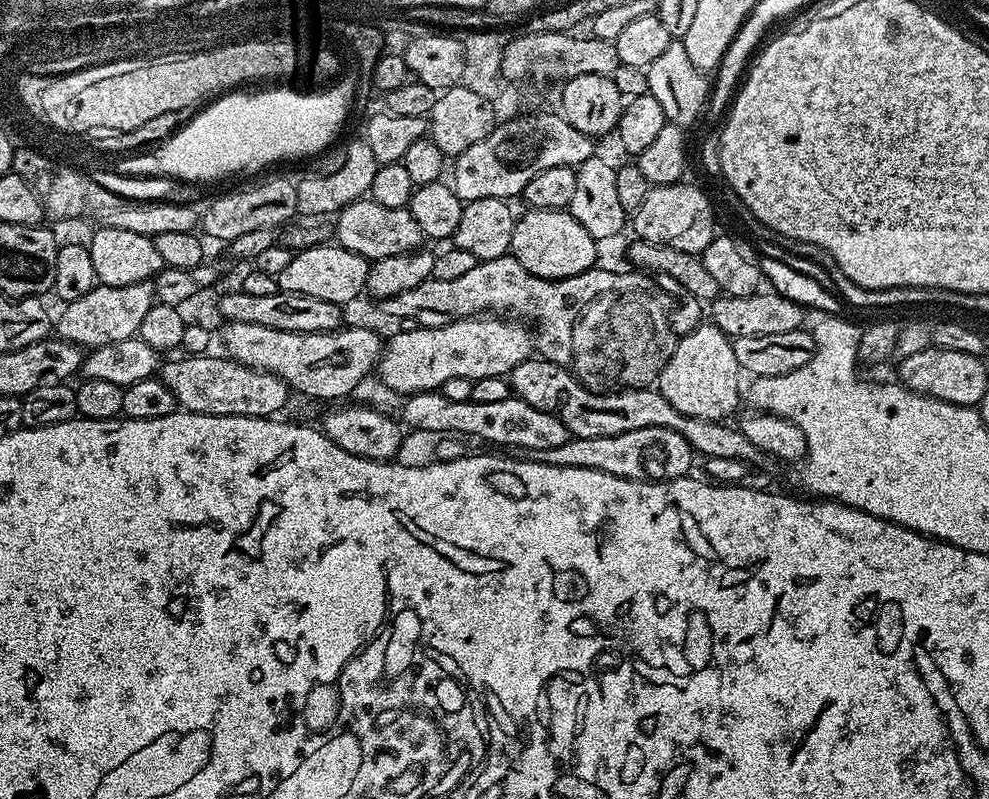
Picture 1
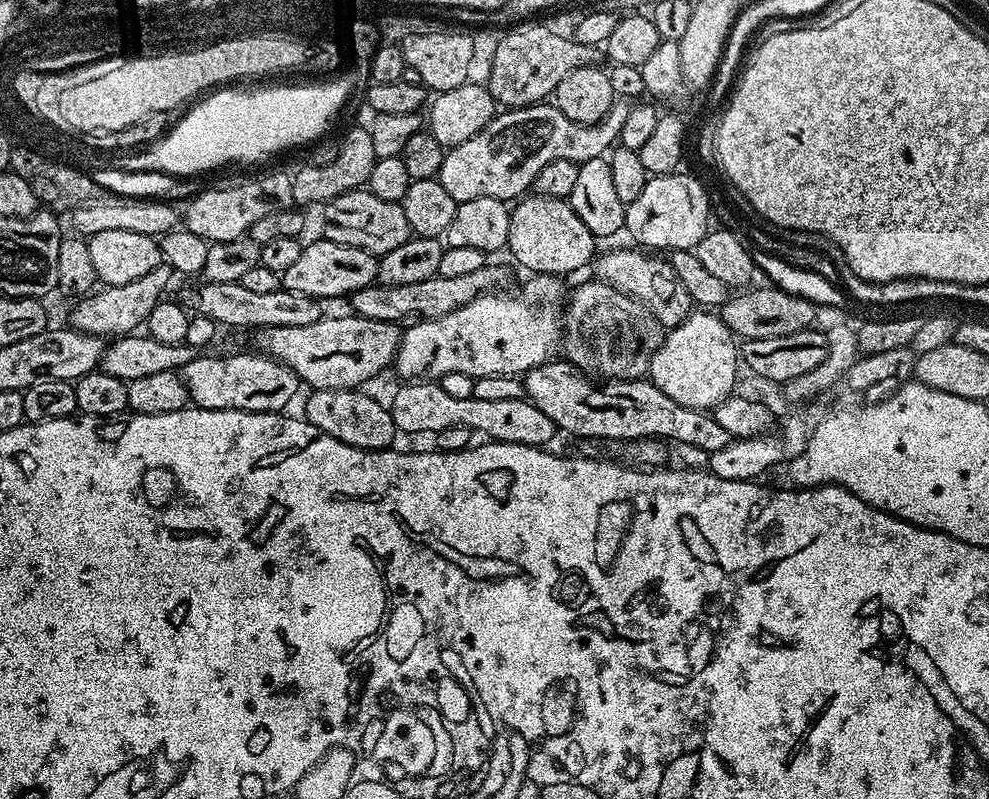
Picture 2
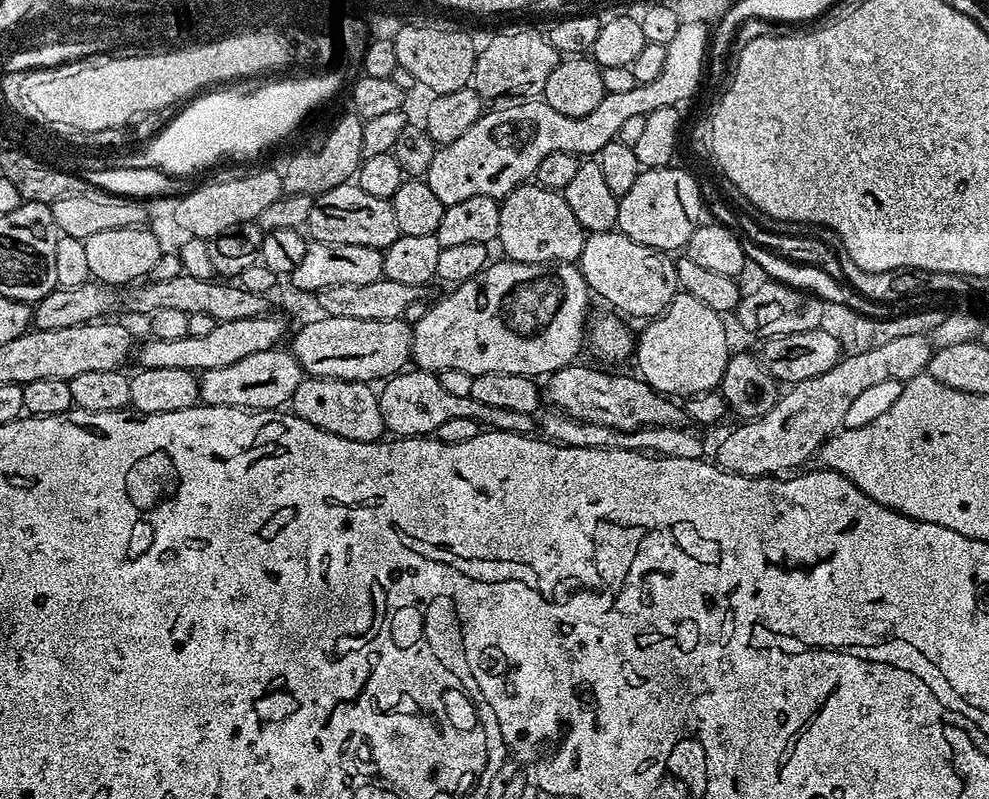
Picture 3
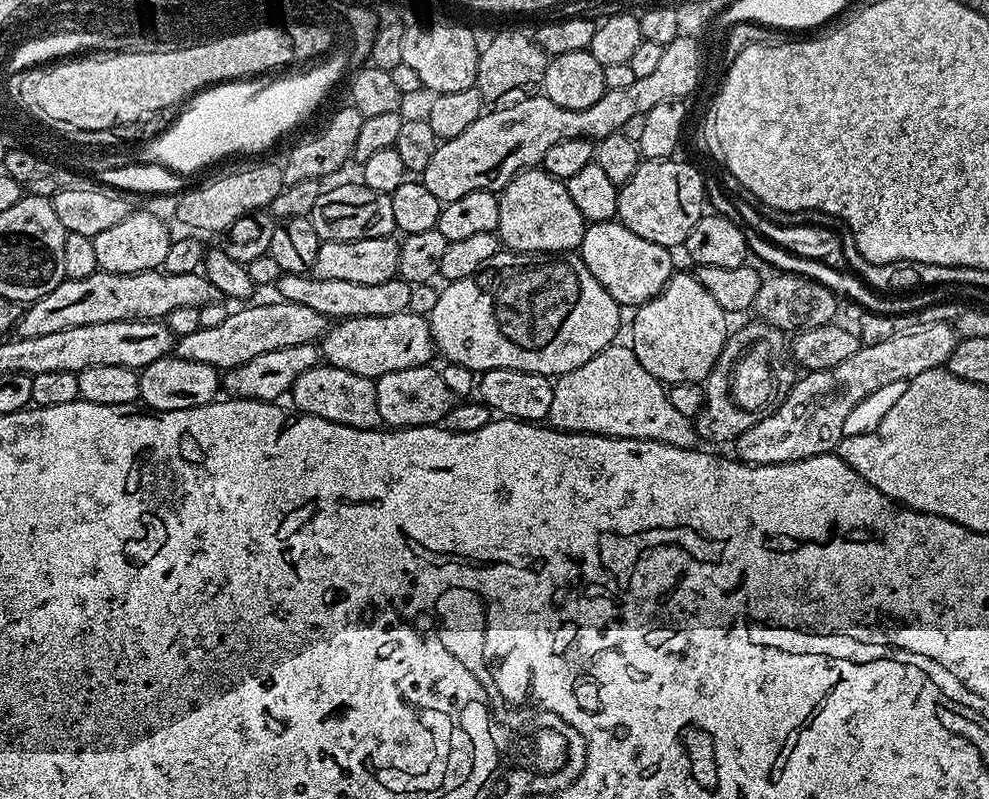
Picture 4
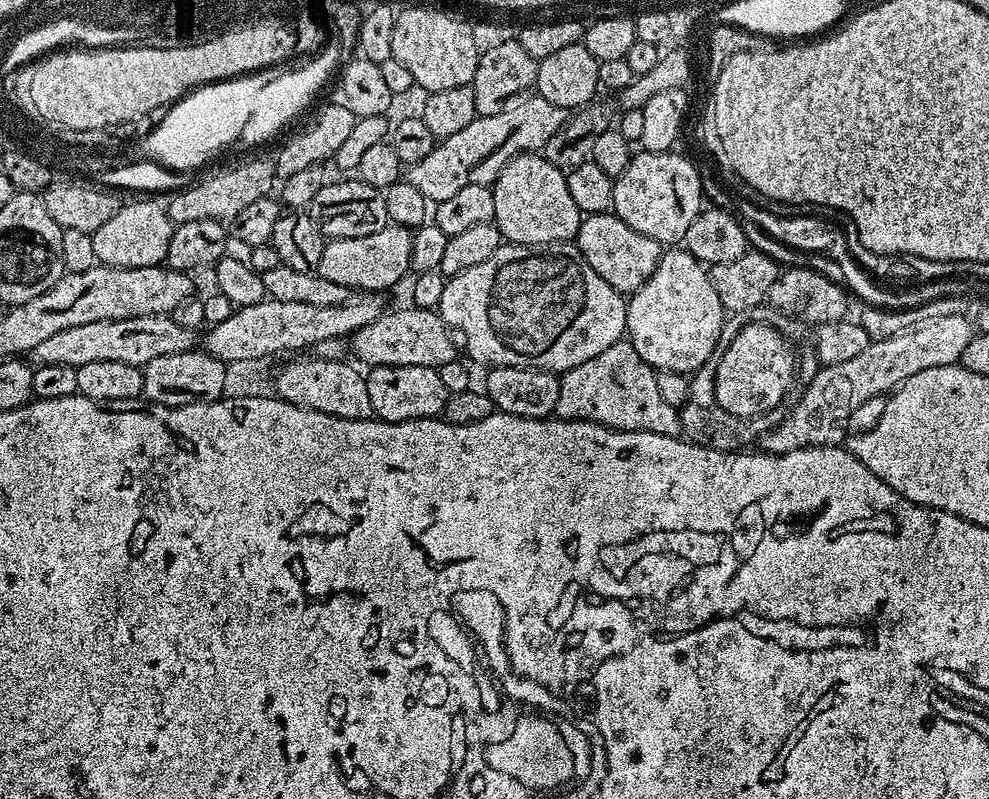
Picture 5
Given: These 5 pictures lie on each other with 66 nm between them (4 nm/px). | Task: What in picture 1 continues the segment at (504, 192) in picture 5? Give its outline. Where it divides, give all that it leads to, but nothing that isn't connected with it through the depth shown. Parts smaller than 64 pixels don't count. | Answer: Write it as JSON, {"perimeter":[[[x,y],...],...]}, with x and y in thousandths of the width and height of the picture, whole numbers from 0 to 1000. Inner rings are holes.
{"perimeter":[[[538,260],[523,274],[518,294],[517,320],[536,343],[549,350],[571,350],[594,340],[604,329],[605,302],[578,272],[578,267],[565,260]]]}

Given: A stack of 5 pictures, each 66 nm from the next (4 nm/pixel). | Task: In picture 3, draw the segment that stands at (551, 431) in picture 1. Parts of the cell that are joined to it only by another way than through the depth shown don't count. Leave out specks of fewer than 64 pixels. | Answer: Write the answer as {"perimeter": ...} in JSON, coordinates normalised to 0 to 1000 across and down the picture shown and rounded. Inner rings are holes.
{"perimeter":[[[428,463],[401,466],[383,487],[382,494],[388,534],[393,542],[396,541],[395,544],[400,548],[437,546],[441,536],[447,533],[447,528],[452,528],[454,523],[463,523],[464,521],[484,526],[486,532],[503,541],[529,541],[534,543],[540,536],[540,526],[537,519],[524,513],[510,513],[499,508],[489,508],[487,503],[477,499],[476,496],[454,493],[447,484],[444,469],[439,466],[430,466]]]}

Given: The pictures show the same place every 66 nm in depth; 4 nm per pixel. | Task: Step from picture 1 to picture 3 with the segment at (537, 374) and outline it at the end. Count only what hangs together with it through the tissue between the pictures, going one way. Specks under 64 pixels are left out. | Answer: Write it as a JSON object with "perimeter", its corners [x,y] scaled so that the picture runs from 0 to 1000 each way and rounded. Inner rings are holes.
{"perimeter":[[[579,453],[568,463],[557,467],[548,491],[553,504],[589,529],[622,536],[626,541],[639,542],[651,536],[686,536],[693,529],[694,517],[683,499],[663,491],[651,476],[639,471],[618,471],[603,461],[594,461],[587,453]]]}

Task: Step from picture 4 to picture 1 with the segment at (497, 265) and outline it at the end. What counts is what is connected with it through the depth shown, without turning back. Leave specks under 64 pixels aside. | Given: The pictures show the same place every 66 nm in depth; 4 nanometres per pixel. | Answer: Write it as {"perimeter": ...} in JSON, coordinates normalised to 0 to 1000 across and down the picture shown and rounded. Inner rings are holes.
{"perimeter":[[[485,393],[475,401],[464,401],[446,411],[397,414],[384,443],[383,474],[394,488],[405,493],[440,491],[455,473],[471,473],[478,478],[496,471],[513,472],[540,441],[540,421],[529,404],[515,403],[496,393]]]}

